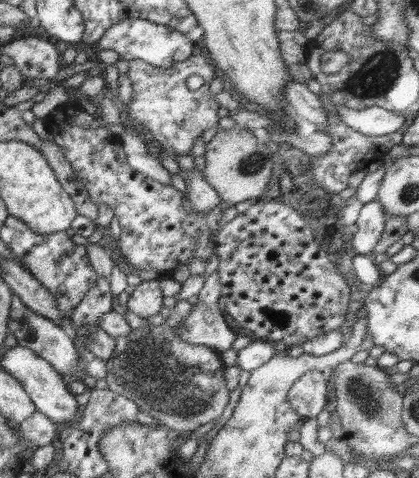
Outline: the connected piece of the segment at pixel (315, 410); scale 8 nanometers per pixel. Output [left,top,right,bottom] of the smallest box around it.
[287,371,327,419]

